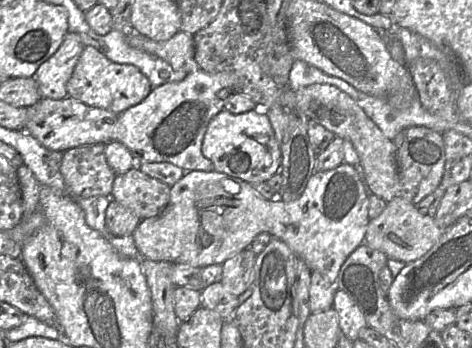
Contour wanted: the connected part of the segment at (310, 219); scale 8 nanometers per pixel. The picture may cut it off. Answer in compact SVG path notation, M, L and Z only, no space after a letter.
M347 163L314 173L302 195L292 202L266 200L255 191L252 184L224 173L185 171L184 176L171 187L165 209L158 216L142 220L132 236L142 260L203 268L223 264L233 255L250 248L251 242L259 233L267 232L284 241L312 272L319 272L327 282L334 283L344 261L364 243L370 221L369 195L359 167Z

